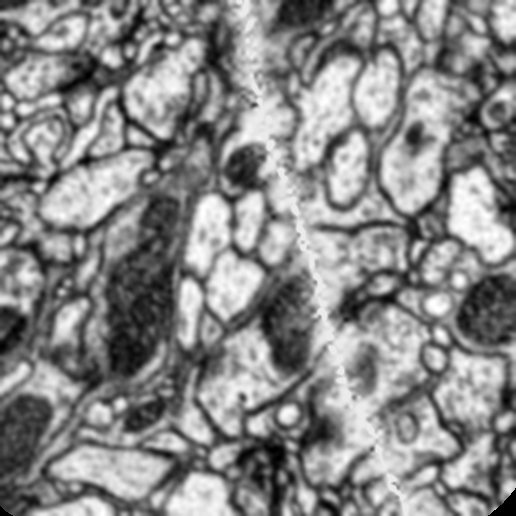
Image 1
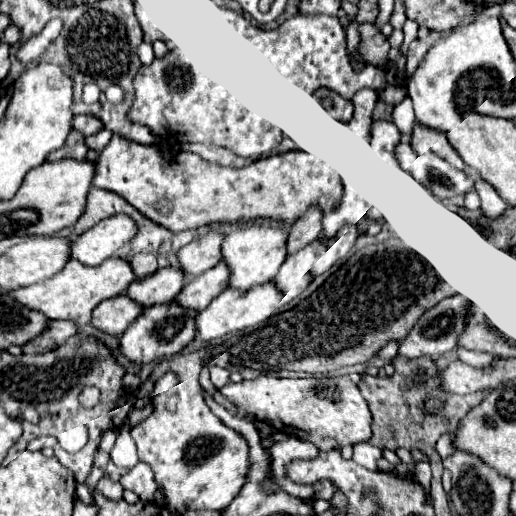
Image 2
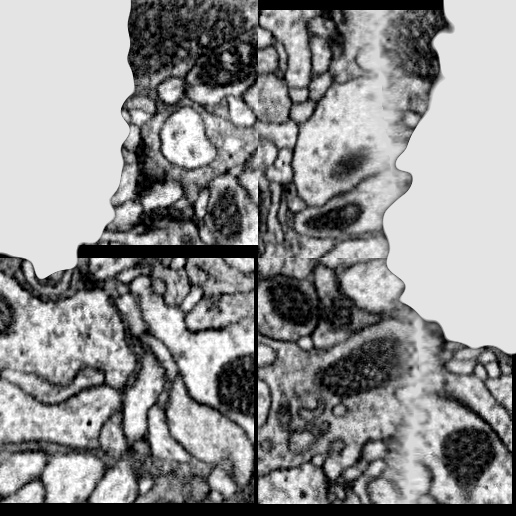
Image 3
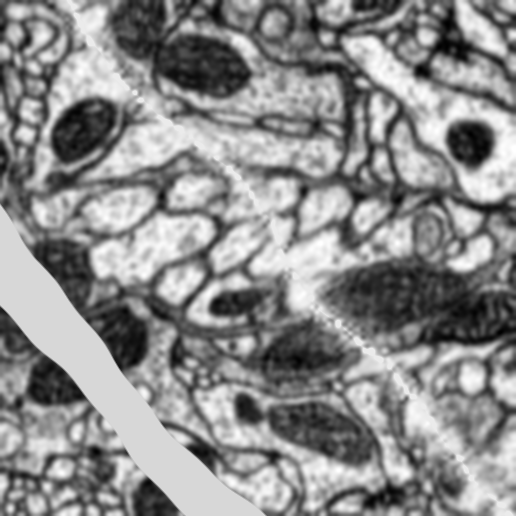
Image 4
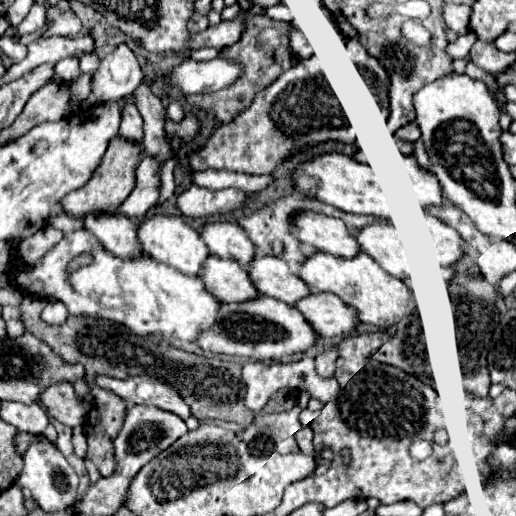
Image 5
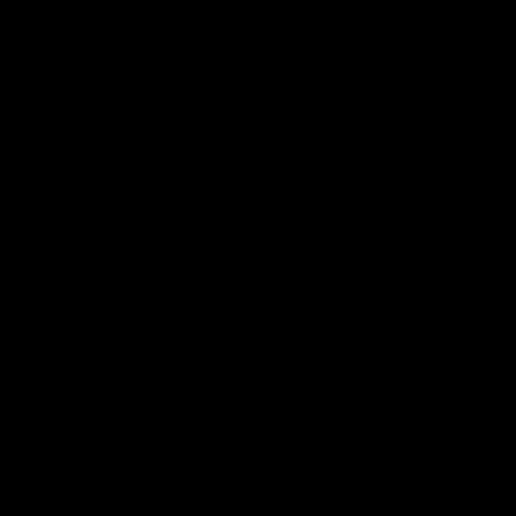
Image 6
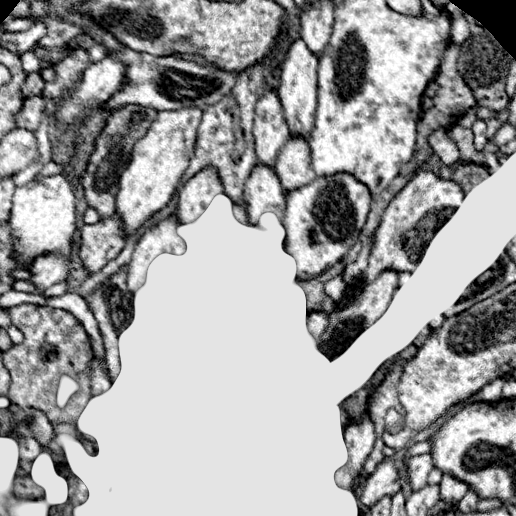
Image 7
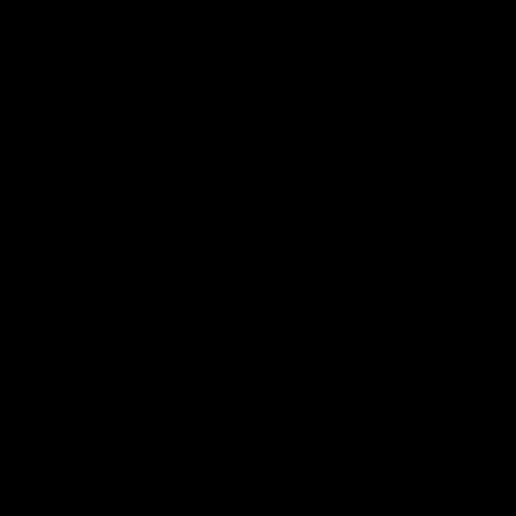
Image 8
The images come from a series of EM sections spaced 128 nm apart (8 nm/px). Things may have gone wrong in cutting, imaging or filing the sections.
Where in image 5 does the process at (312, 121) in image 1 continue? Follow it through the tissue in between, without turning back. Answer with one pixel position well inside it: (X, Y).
(378, 299)

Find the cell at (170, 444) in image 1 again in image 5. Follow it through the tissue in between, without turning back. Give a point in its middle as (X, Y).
(145, 195)

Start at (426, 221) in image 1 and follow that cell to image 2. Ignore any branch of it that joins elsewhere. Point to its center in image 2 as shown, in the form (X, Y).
(76, 147)

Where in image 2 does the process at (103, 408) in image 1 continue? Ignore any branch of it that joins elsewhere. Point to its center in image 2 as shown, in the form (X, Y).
(493, 204)

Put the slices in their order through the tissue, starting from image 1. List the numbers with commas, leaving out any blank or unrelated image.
1, 2, 3, 4, 5, 7

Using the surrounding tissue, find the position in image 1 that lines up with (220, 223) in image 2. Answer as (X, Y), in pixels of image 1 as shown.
(276, 304)

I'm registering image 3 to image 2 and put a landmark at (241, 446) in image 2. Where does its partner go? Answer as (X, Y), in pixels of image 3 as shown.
(500, 447)

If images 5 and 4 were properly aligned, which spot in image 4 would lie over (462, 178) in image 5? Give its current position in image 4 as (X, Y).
(96, 142)

